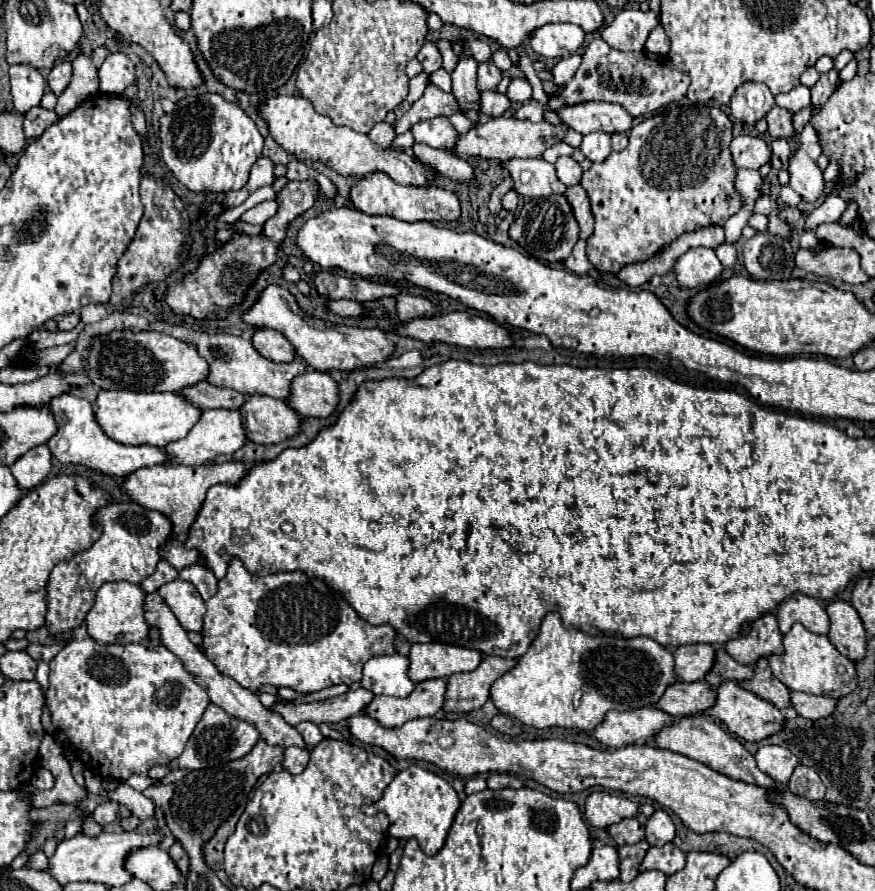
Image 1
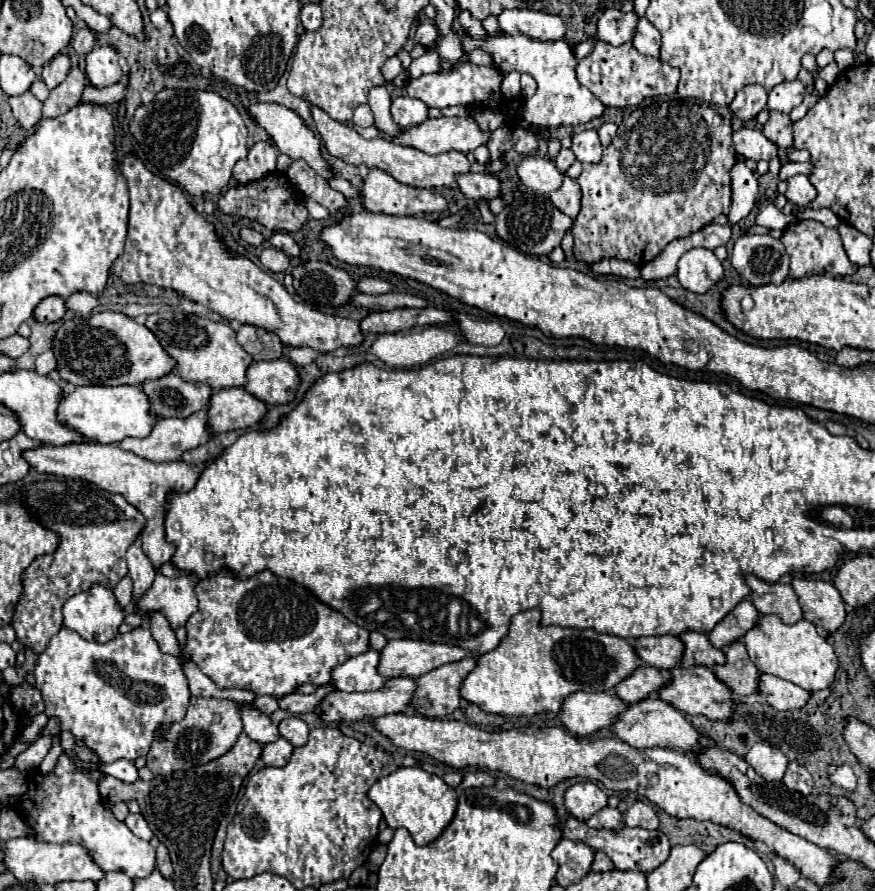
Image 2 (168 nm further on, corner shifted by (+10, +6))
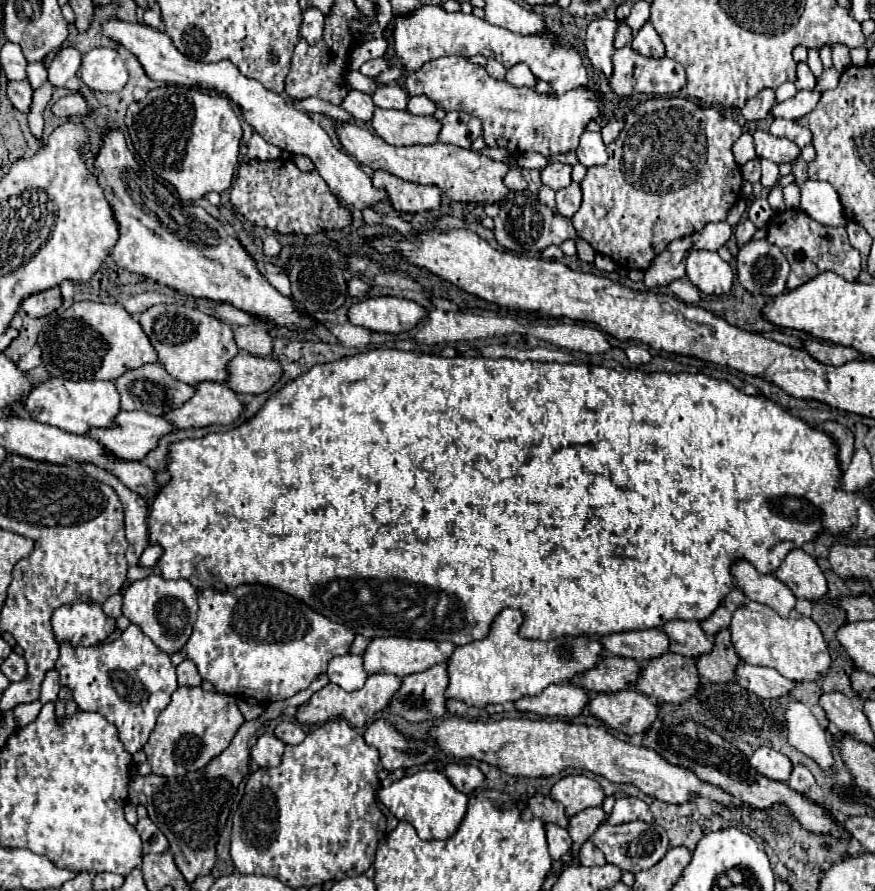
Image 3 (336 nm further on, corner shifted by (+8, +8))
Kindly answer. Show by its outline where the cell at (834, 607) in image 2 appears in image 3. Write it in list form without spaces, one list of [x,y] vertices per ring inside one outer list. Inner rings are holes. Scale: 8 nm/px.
[[[802,548],[788,552],[774,576],[784,582],[796,598],[818,600],[826,594],[826,578],[822,570],[818,568],[816,560]]]

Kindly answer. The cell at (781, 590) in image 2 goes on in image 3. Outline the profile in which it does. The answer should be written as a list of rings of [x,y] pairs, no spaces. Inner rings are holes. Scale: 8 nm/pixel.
[[[740,558],[732,564],[730,574],[734,576],[738,588],[746,594],[748,600],[770,606],[782,618],[786,618],[790,614],[790,610],[794,608],[794,604],[796,604],[796,596],[792,594],[792,590],[786,584],[782,584],[772,574],[760,574],[744,558]]]

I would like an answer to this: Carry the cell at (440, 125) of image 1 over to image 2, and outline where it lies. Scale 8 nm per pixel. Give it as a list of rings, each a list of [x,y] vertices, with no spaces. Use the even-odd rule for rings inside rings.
[[[400,96],[392,100],[392,118],[402,128],[414,128],[428,120],[428,106],[422,100]]]

